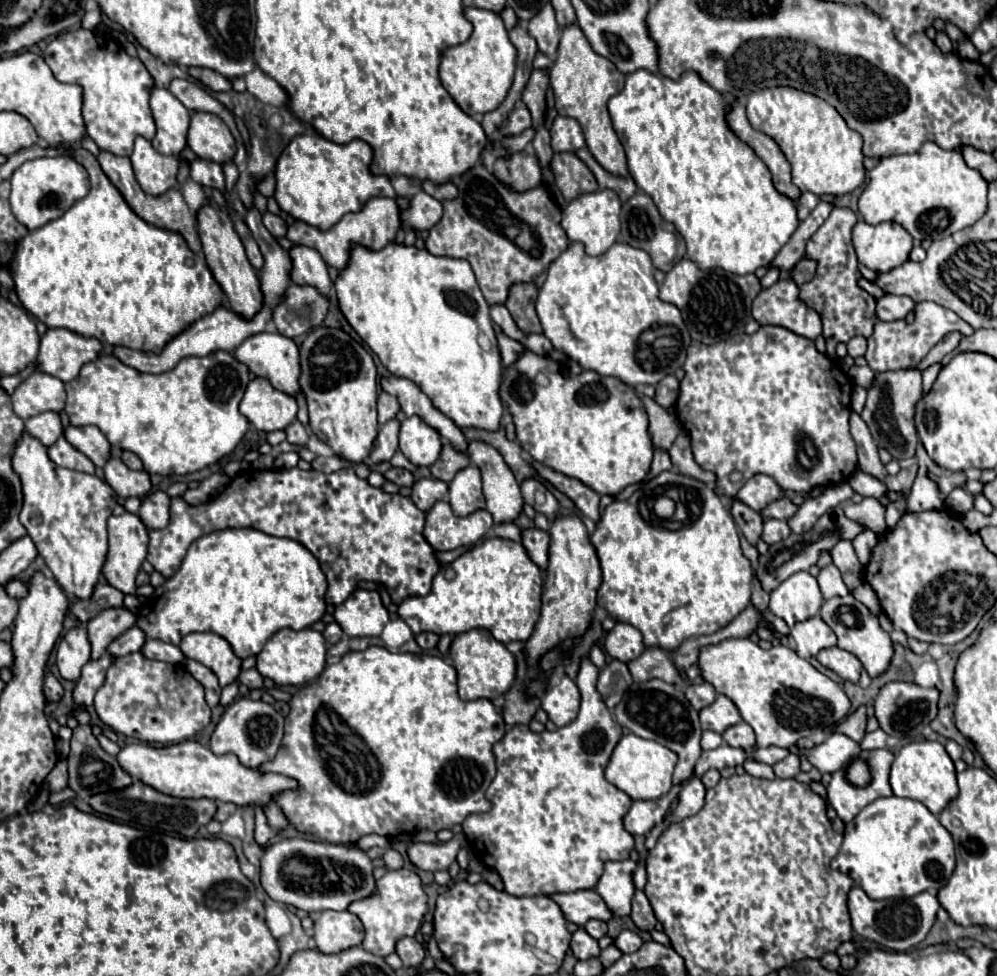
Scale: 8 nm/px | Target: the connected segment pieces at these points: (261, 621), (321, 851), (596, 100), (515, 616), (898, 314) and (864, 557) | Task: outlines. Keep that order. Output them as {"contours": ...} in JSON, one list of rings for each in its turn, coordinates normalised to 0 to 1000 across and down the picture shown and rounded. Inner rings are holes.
{"contours":[[[[258,542],[216,544],[194,554],[194,558],[188,563],[188,569],[184,571],[182,583],[161,601],[157,601],[153,610],[141,620],[137,628],[137,642],[141,642],[147,653],[174,661],[180,661],[180,657],[190,649],[212,647],[228,655],[238,673],[246,675],[258,671],[266,657],[280,644],[306,644],[320,636],[326,628],[326,603],[328,595],[320,575],[306,558],[300,558],[300,554],[272,550]]],[[[288,858],[272,866],[262,880],[262,907],[274,923],[294,927],[304,933],[346,933],[352,923],[372,917],[376,911],[374,884],[360,868],[330,866]]],[[[579,24],[567,26],[563,32],[563,44],[561,44],[557,67],[551,73],[551,83],[557,95],[561,118],[571,118],[581,124],[589,151],[595,157],[595,161],[601,165],[601,169],[615,179],[629,179],[627,155],[625,149],[621,147],[619,136],[615,134],[613,120],[609,116],[609,103],[625,91],[627,77],[619,73],[619,69],[611,60],[599,56],[593,50],[593,44],[589,42],[587,34],[581,30]]],[[[492,550],[454,577],[444,579],[434,593],[432,608],[426,612],[406,614],[400,620],[398,630],[412,642],[414,651],[424,647],[460,651],[470,644],[488,644],[503,659],[529,657],[541,634],[543,603],[545,587],[531,573],[527,560],[513,552]],[[450,583],[454,585],[452,591]]],[[[888,302],[880,308],[880,325],[884,329],[898,329],[908,327],[910,321],[918,317],[918,308],[914,304],[900,304],[900,302]]],[[[866,544],[864,548],[858,550],[856,560],[858,560],[858,567],[860,567],[860,571],[862,571],[862,575],[864,575],[866,581],[872,579],[872,575],[874,575],[874,565],[876,565],[878,556],[880,556],[880,548],[878,548],[876,544]]]]}

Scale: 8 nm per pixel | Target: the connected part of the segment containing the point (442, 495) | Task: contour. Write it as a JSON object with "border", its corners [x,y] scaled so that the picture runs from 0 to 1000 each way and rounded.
{"border":[[[420,491],[414,497],[412,511],[422,524],[428,526],[438,513],[448,511],[448,495],[444,495],[440,491]]]}

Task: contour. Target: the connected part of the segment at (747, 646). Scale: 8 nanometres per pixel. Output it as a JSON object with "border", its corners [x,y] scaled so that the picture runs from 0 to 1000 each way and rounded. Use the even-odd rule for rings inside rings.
{"border":[[[729,655],[721,661],[705,663],[701,681],[705,694],[719,710],[729,712],[739,722],[745,739],[755,745],[759,765],[795,765],[805,755],[836,747],[854,728],[854,718],[846,704],[789,661],[767,665],[753,655]]]}

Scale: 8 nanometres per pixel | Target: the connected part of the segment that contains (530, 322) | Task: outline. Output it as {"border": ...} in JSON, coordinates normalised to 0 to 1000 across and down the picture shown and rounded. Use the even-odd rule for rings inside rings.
{"border":[[[535,288],[513,292],[507,315],[511,317],[515,329],[527,343],[543,341],[543,331],[537,321],[537,308],[539,308],[539,294]]]}

